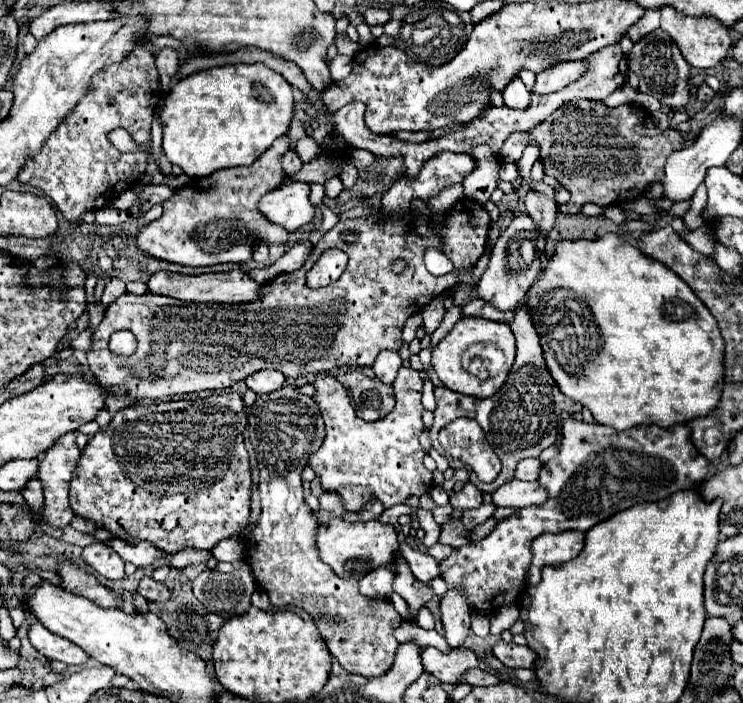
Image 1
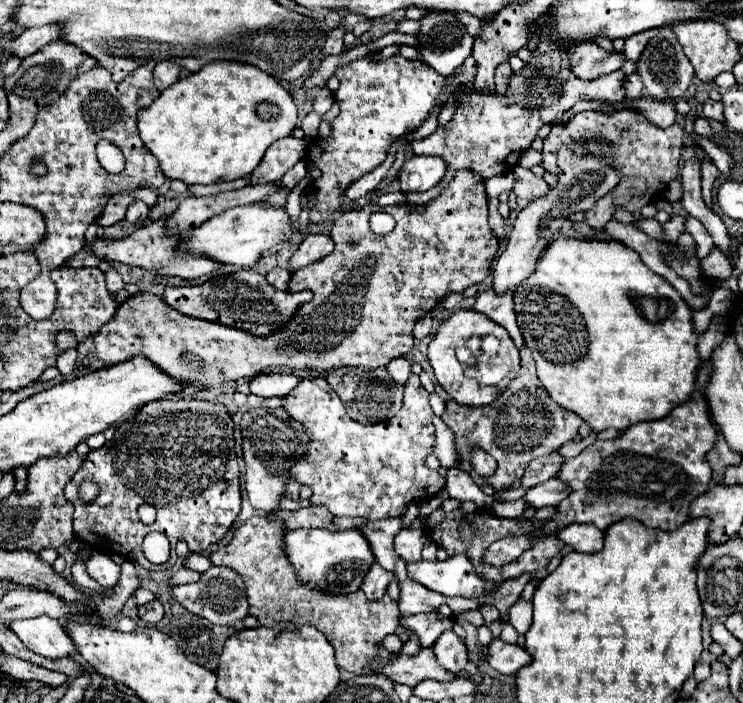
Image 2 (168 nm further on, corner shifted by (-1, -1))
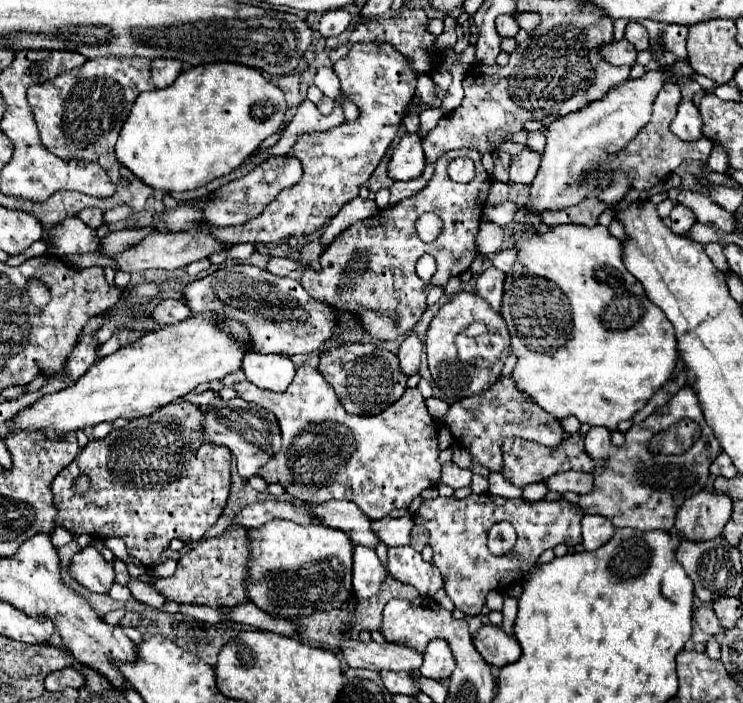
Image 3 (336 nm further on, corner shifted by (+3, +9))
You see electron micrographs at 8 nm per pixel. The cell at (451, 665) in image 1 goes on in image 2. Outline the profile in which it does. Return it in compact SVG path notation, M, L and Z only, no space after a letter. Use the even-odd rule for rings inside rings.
M421 648L415 656L407 656L407 654L399 652L395 660L381 664L381 668L377 668L377 672L397 684L407 684L407 686L415 686L421 680L441 680L443 682L443 680L455 678L453 674L445 672L437 664L431 648Z

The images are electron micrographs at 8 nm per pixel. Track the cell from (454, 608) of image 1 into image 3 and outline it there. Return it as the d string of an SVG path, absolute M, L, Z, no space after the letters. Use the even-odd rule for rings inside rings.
M435 638L427 644L425 650L425 660L421 666L421 676L425 678L433 678L433 680L443 680L449 678L455 670L455 658L451 654L449 644L443 638Z

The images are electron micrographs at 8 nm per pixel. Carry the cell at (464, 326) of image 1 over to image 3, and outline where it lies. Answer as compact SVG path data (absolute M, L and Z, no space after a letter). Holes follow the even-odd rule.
M459 292L455 294L455 298L447 304L443 304L439 308L439 312L435 314L435 318L431 320L429 324L429 330L425 334L425 346L427 346L427 360L429 360L429 370L431 370L431 376L435 380L435 384L441 388L441 392L445 394L445 398L449 402L455 402L455 400L461 400L461 398L467 398L467 396L473 396L473 394L483 394L487 388L491 388L497 378L499 378L499 372L493 370L493 368L475 368L471 364L463 364L459 358L457 358L457 348L455 348L455 342L453 338L463 330L467 328L471 322L483 322L487 326L493 326L499 330L499 334L507 340L509 332L507 332L507 326L505 326L505 320L501 318L501 314L497 314L483 298L477 298L477 294L473 292Z

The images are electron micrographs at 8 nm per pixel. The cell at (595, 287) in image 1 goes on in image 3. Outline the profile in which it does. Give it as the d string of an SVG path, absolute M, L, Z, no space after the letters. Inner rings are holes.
M561 224L561 226L553 226L549 232L545 232L541 236L525 232L525 234L517 236L515 246L519 248L519 256L515 260L513 270L505 278L505 294L503 294L503 306L501 306L501 316L505 318L507 328L511 332L511 348L513 348L513 354L517 356L517 366L511 374L513 380L517 382L519 390L527 392L539 406L543 406L543 410L547 410L549 414L555 414L559 420L565 416L577 416L581 424L607 426L613 434L617 434L619 432L617 424L621 420L629 420L637 410L641 410L647 404L647 400L651 400L651 396L665 382L671 380L675 366L677 366L677 358L679 358L673 324L665 318L663 310L647 298L643 284L625 268L623 242L613 238L609 234L609 230L601 224L591 226L591 228L579 226L579 224Z

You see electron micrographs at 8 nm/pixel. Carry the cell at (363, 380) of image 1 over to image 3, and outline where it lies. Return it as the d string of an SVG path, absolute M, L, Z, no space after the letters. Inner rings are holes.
M347 344L321 352L319 372L333 386L341 406L349 414L373 416L397 402L405 392L405 374L399 368L397 356L379 344Z

